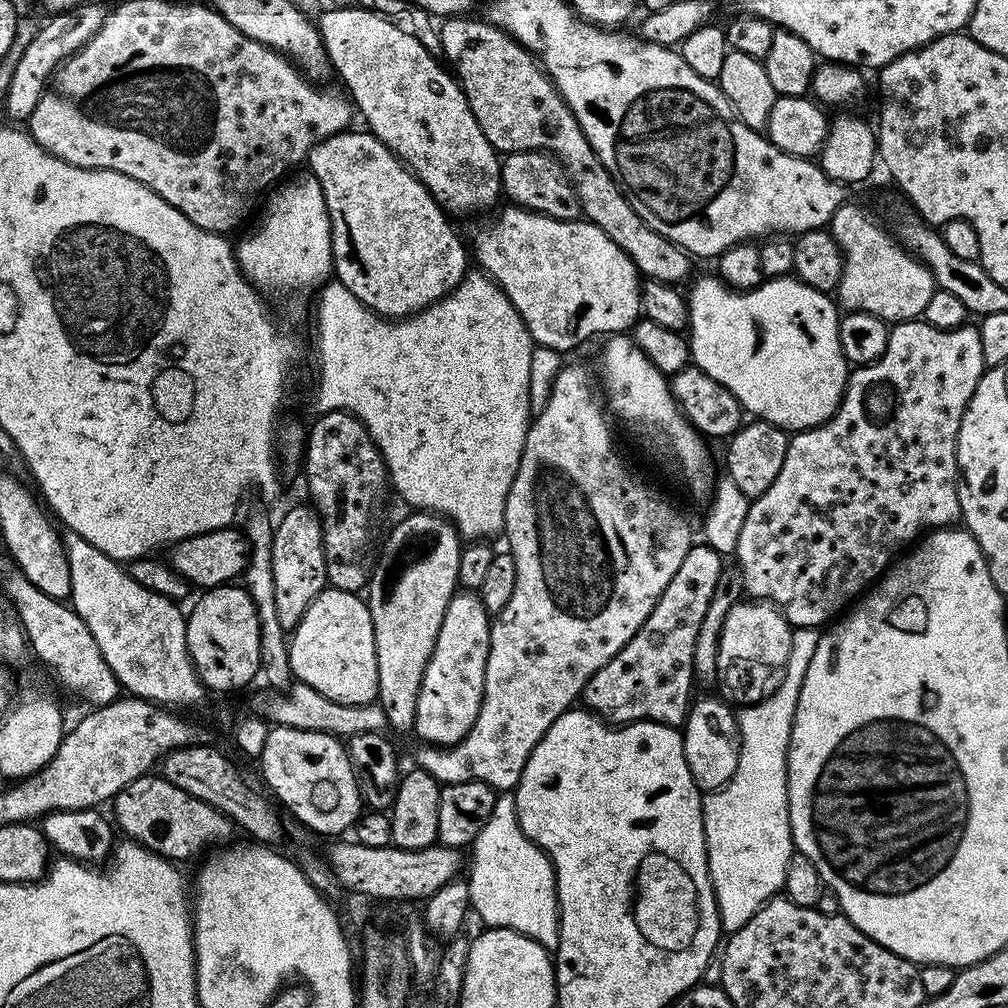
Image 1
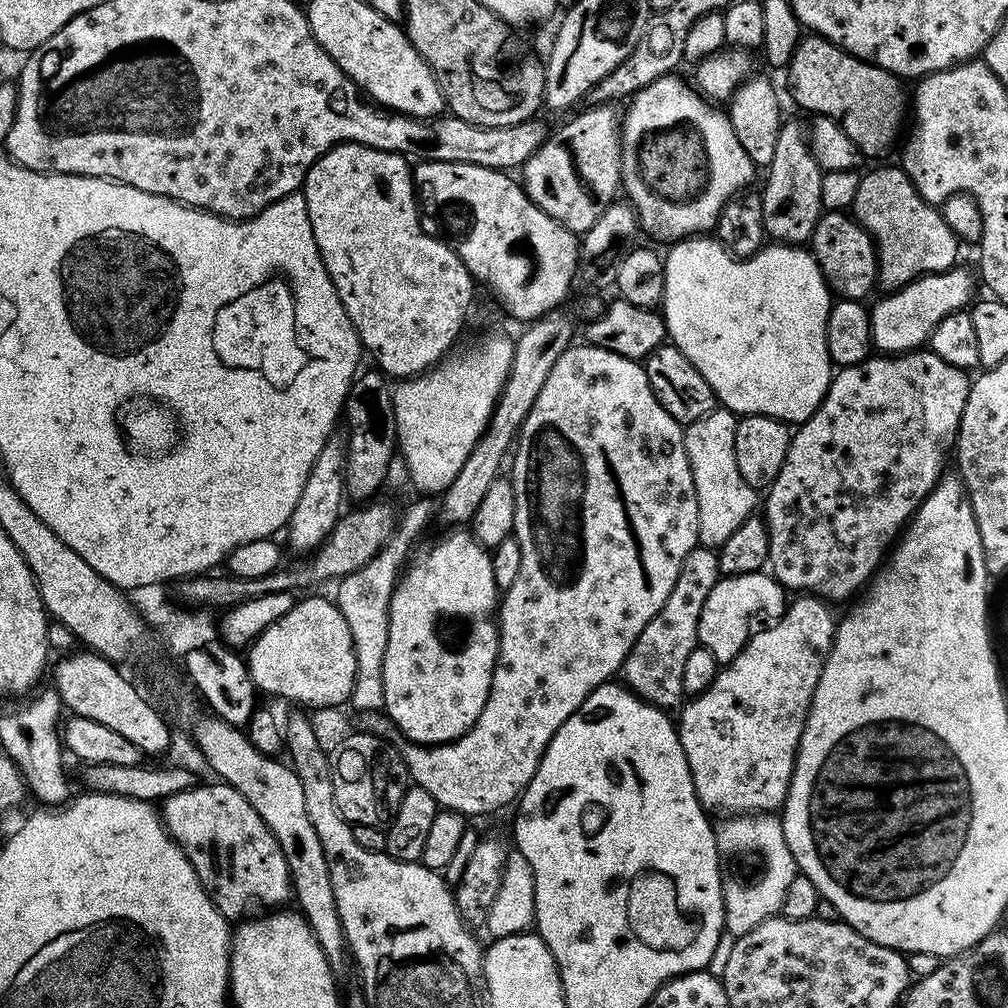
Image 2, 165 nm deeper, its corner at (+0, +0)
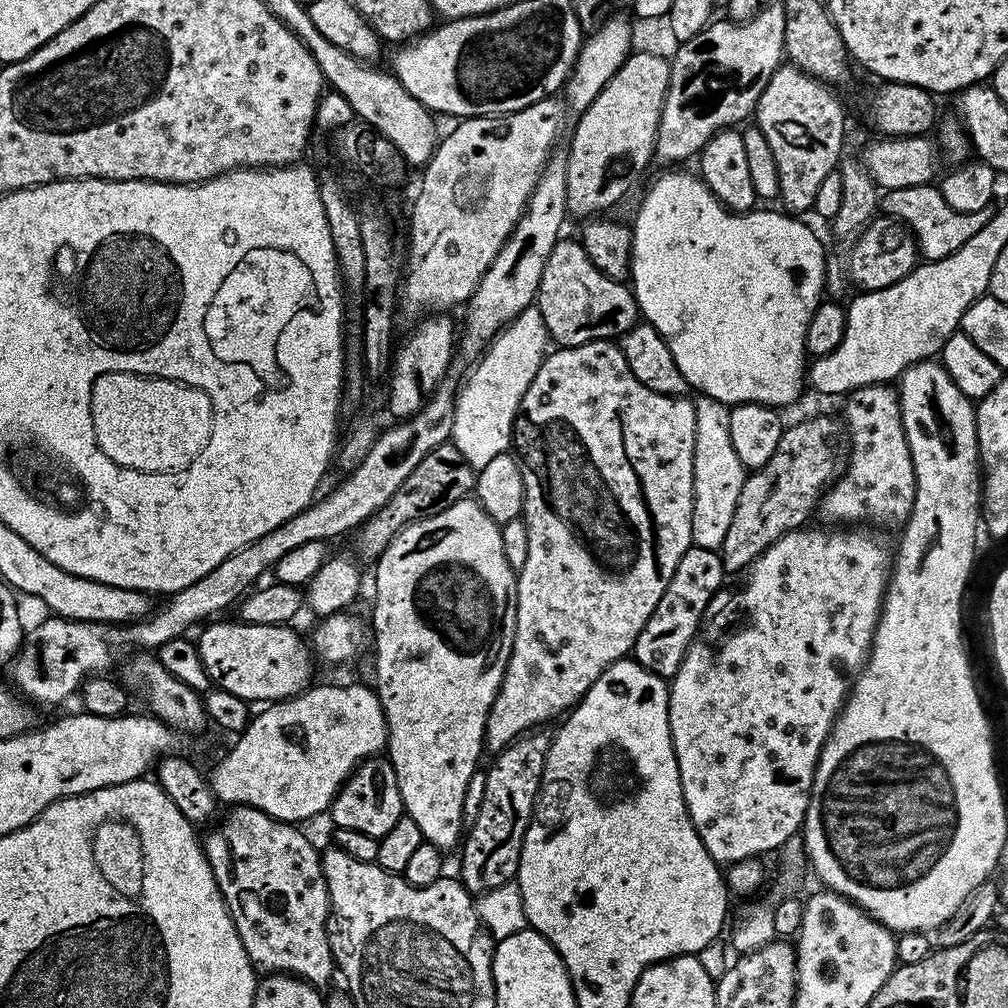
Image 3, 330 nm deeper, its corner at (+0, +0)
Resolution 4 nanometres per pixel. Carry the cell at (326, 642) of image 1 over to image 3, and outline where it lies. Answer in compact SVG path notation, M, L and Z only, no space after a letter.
M228 620L221 624L209 623L200 640L195 641L202 666L206 666L209 681L215 687L249 702L279 702L299 696L313 683L312 664L308 661L310 644L295 632L295 627L235 623Z

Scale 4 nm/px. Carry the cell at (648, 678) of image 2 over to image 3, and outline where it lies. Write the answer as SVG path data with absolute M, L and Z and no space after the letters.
M695 546L688 548L686 554L682 554L681 560L678 561L678 567L674 569L674 578L670 578L670 586L666 586L658 606L654 606L654 614L650 614L650 622L642 626L642 634L638 634L636 645L632 647L631 655L636 663L650 670L655 676L665 678L676 676L686 658L689 646L697 639L696 631L705 623L710 602L721 591L720 587L723 586L724 579L726 579L726 573L719 551Z

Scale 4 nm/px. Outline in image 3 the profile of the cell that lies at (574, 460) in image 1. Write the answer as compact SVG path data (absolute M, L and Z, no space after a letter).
M595 340L589 344L574 346L573 348L557 347L545 355L544 361L540 363L538 374L532 379L526 394L522 398L520 410L516 413L516 422L512 425L511 447L514 449L516 459L520 461L520 469L522 470L522 482L524 483L524 511L522 519L526 522L526 539L530 541L530 551L526 554L526 566L522 566L522 570L516 577L516 633L514 634L514 646L508 659L506 674L502 678L500 693L494 698L494 706L490 706L490 714L486 718L486 726L484 727L484 743L489 753L497 754L503 751L507 744L514 743L520 736L544 726L547 720L552 720L555 716L560 715L560 717L563 717L569 709L580 703L580 699L590 690L590 686L594 686L594 682L598 682L600 675L611 664L625 659L631 653L632 647L636 645L638 634L642 634L642 626L646 626L646 622L650 622L650 614L654 614L654 606L658 606L662 594L666 591L666 586L670 586L670 578L674 578L674 569L678 567L678 561L681 560L682 554L686 554L686 550L693 547L691 518L692 507L695 504L694 442L695 406L693 401L682 396L658 394L654 390L642 386L642 382L638 382L638 378L634 378L634 374L630 374L630 366L626 366L626 358L622 354L619 343Z

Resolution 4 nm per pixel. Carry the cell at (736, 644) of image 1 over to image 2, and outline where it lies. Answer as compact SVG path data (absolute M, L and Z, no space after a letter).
M764 570L742 574L741 576L725 576L717 580L714 590L710 590L710 594L702 606L702 614L698 618L699 647L708 650L719 662L732 660L743 650L744 645L748 643L754 631L752 619L755 616L769 616L767 619L772 622L779 620L780 615L783 614L786 607L784 596L786 596L784 587Z

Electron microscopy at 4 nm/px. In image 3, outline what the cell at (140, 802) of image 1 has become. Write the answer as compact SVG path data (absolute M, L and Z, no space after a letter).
M245 804L232 806L227 809L228 812L215 825L216 829L207 837L203 837L204 853L210 862L210 870L214 874L214 882L218 882L218 890L222 894L222 898L228 907L230 918L234 922L234 926L238 930L238 938L242 938L242 946L246 950L246 954L250 958L252 967L264 974L291 974L297 976L299 980L313 986L321 986L320 984L328 984L332 980L332 972L334 976L334 961L332 959L332 947L328 941L328 914L330 905L328 903L328 887L326 886L326 878L322 870L322 862L320 861L321 853L316 852L314 845L308 841L308 836L295 824L288 824L284 820L275 820L270 818L262 810L251 808Z

